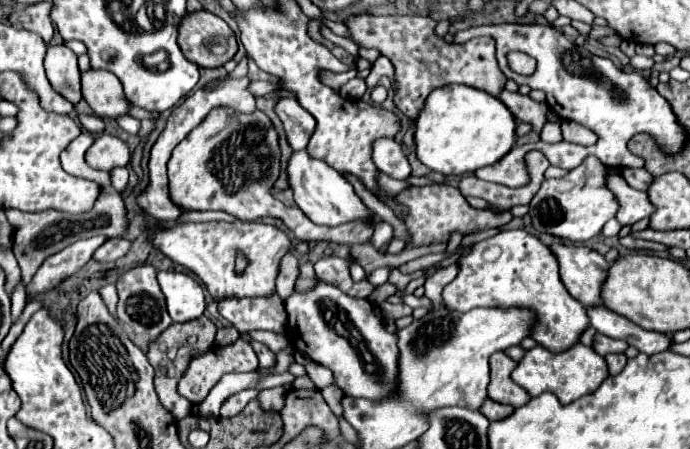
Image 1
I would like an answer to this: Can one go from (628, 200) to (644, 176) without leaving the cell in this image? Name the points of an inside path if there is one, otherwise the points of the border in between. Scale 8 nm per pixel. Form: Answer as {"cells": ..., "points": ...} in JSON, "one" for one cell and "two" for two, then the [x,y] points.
{"cells":"two","points":[[620,170],[620,174],[625,178],[625,181],[627,181],[627,183],[631,187],[647,192]]}

